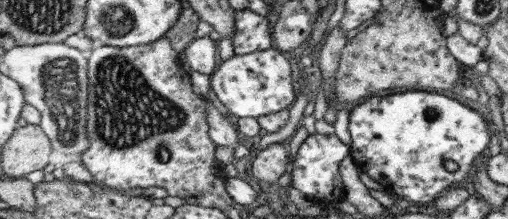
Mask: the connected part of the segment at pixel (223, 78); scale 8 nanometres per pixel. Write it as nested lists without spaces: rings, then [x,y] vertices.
[[[276,48],[250,52],[245,55],[232,55],[220,62],[209,80],[209,88],[227,108],[231,119],[258,118],[264,114],[278,112],[293,103],[290,65]]]

